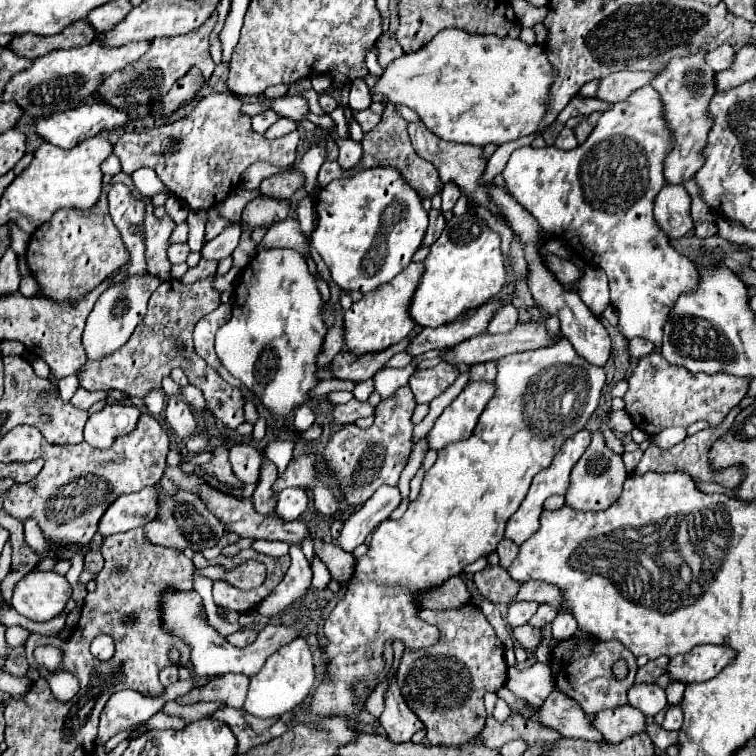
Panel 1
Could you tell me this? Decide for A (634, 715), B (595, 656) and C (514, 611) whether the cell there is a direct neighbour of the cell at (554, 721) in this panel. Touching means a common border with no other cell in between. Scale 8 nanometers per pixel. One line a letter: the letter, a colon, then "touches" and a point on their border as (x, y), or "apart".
A: touches (596, 730)
B: touches (574, 700)
C: apart

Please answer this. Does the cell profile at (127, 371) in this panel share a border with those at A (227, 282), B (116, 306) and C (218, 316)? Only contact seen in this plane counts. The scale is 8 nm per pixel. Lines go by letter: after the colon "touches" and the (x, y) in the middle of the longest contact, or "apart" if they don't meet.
A: touches (214, 287)
B: touches (133, 330)
C: touches (203, 358)

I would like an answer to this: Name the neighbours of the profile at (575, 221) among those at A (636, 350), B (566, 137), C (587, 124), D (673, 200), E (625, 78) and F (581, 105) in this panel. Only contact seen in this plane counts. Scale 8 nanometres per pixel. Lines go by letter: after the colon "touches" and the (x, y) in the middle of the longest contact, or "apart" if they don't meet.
A: touches (645, 339)
B: touches (564, 149)
C: touches (592, 129)
D: touches (655, 218)
E: touches (631, 93)
F: touches (608, 109)

